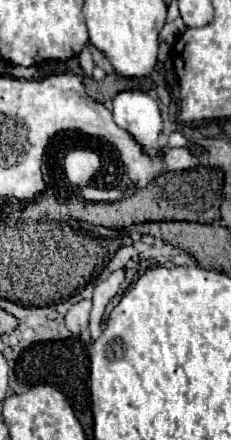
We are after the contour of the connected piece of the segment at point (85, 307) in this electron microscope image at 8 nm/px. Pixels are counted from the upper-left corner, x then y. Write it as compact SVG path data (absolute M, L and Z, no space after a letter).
M83 299L75 303L67 315L65 315L65 325L73 335L79 335L83 329L89 327L89 313L91 313L91 301Z

